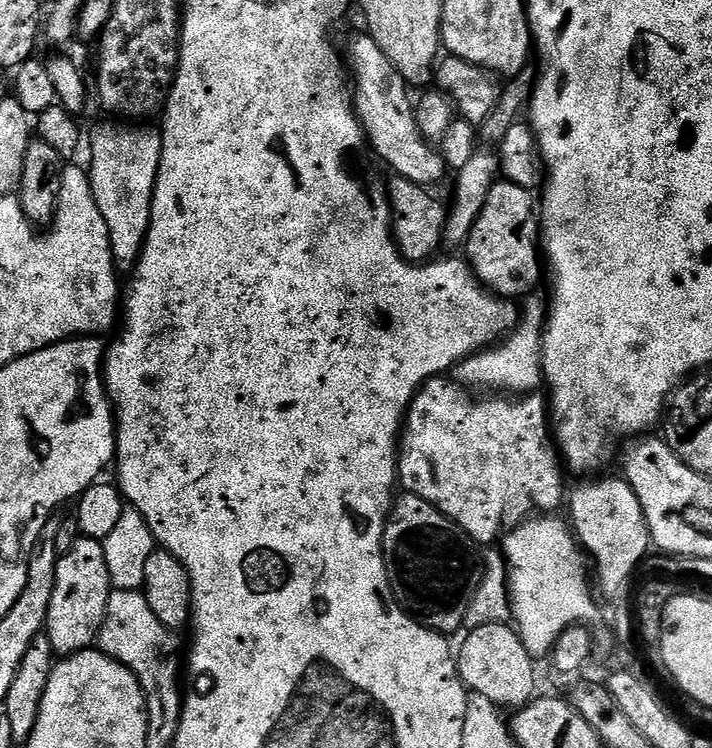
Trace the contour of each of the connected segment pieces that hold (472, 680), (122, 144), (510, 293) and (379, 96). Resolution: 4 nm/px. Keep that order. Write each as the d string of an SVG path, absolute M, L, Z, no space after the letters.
M511 623L478 626L466 636L460 648L458 644L456 666L469 693L482 694L482 698L490 698L490 702L504 710L519 710L529 704L537 695L537 661L528 653L526 646L522 646L520 633L515 627Z
M108 122L92 132L92 189L102 218L110 230L110 246L116 267L121 273L131 273L144 253L148 227L152 221L152 199L164 149L159 131L144 128L140 122Z
M501 179L490 190L482 214L474 222L466 245L467 263L480 283L497 298L516 300L540 284L542 216L533 189Z
M370 34L356 36L346 51L346 64L354 81L354 103L356 115L364 128L367 147L380 155L384 164L396 171L397 177L421 186L433 186L446 173L446 165L433 145L424 139L416 121L416 104L410 93L410 86L398 74L394 62L382 54L382 46L374 42Z

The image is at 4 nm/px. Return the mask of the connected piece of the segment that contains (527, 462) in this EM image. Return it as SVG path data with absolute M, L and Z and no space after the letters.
M455 379L427 380L422 391L408 407L402 425L398 453L399 487L405 493L430 502L438 511L446 514L446 518L453 520L477 545L495 545L505 529L515 528L531 513L528 511L532 507L536 507L535 511L540 514L555 513L555 508L566 500L566 472L557 445L550 442L549 405L545 397L543 400L540 396L528 395L513 399L516 400L513 404L503 400L508 398L500 394L489 395L492 396L489 400L475 400L472 397L475 395Z

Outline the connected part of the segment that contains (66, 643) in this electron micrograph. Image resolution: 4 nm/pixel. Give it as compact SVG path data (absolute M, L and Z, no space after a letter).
M76 540L70 551L57 559L54 594L50 598L46 625L48 641L52 643L52 651L57 657L72 656L75 652L91 649L97 643L100 627L106 618L108 598L113 591L101 541Z

